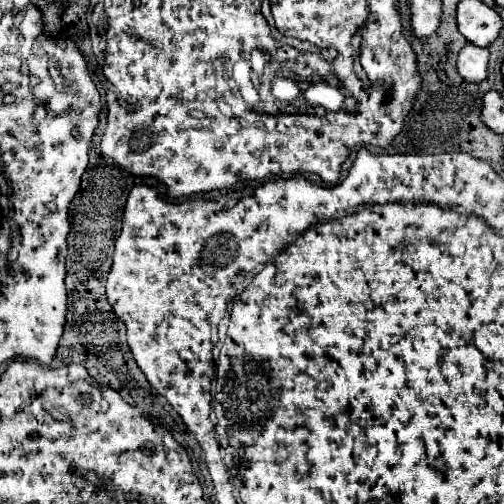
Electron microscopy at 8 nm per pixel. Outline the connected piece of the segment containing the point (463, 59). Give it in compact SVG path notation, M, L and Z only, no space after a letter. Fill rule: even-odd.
M467 43L457 57L457 73L469 83L481 83L487 77L489 51Z

